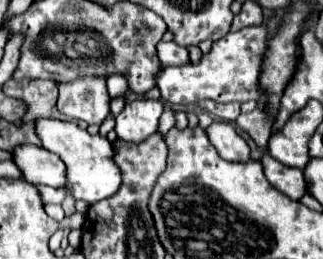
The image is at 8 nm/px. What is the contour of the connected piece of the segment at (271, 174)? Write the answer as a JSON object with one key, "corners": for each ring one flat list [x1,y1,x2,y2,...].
{"corners":[[270,154,262,156,262,166,264,166,264,176,266,180,280,192,284,192,292,200,300,200,300,196,306,192,306,182,302,176,300,168,290,168,274,160]]}

